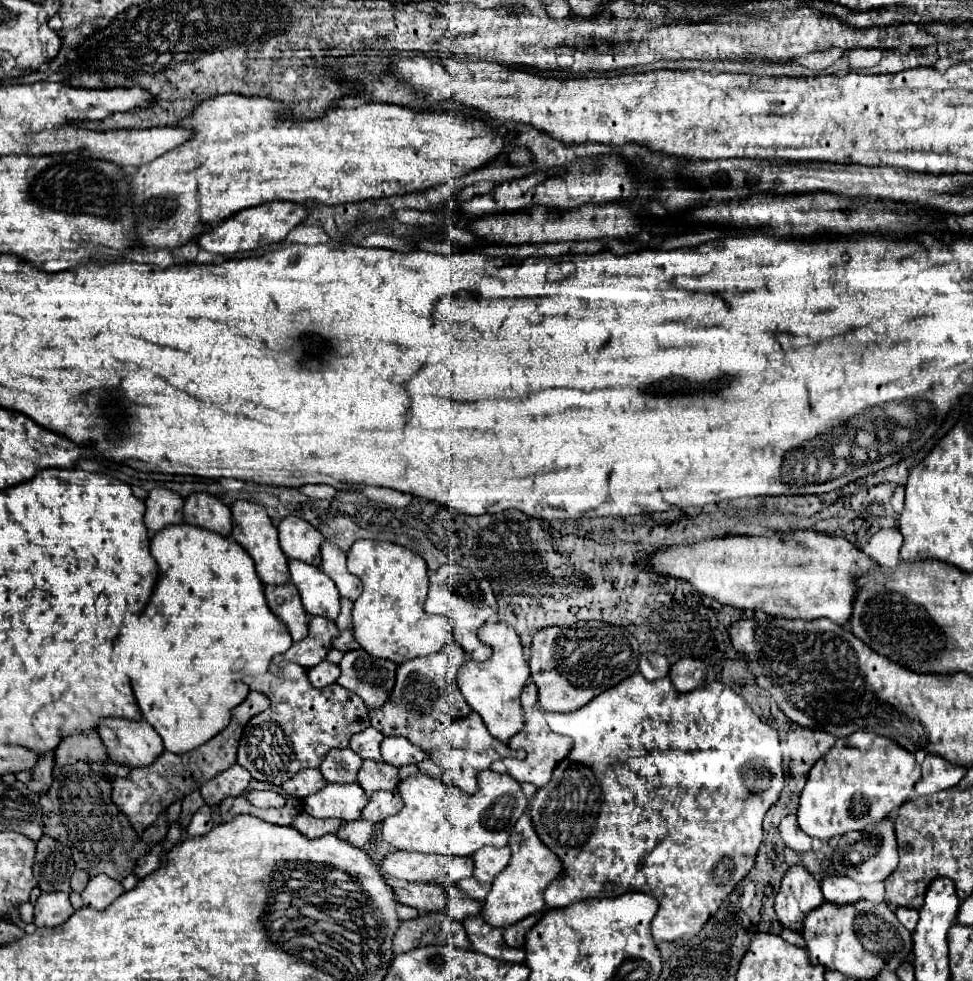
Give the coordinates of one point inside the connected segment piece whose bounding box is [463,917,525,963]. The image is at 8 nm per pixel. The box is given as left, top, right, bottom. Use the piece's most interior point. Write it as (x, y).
(486, 939)

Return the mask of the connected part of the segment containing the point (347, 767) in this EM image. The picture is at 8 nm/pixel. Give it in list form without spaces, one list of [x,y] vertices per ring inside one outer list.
[[[351,749],[343,751],[331,751],[323,759],[323,765],[319,771],[329,783],[355,783],[357,781],[357,771],[361,769],[363,759],[357,753],[351,753]]]

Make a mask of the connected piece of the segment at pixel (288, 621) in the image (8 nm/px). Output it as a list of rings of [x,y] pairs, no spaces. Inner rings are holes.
[[[293,583],[267,585],[265,597],[267,597],[269,609],[287,625],[293,641],[301,641],[303,637],[307,637],[309,615],[305,613],[299,591]]]

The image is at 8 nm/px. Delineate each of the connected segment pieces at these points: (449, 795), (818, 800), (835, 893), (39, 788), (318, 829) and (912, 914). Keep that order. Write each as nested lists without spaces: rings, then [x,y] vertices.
[[[483,771],[479,773],[479,791],[469,795],[455,785],[447,785],[441,779],[433,779],[429,775],[411,775],[403,779],[397,787],[405,807],[383,821],[383,839],[393,845],[395,849],[405,851],[419,851],[419,853],[441,853],[441,855],[473,855],[477,849],[491,845],[491,847],[505,847],[511,835],[515,821],[525,813],[527,799],[521,791],[521,785],[511,779],[507,773]]]
[[[859,731],[847,739],[837,739],[831,751],[809,771],[797,809],[799,827],[809,837],[821,841],[829,841],[831,837],[849,831],[861,831],[899,809],[921,779],[923,775],[915,755],[885,737]]]
[[[827,875],[821,881],[821,889],[823,889],[823,897],[825,897],[827,903],[853,905],[853,903],[857,903],[861,899],[859,883],[847,879],[847,877]]]
[[[41,755],[37,767],[33,769],[33,773],[19,773],[17,779],[21,783],[27,785],[27,789],[31,789],[37,795],[43,795],[49,791],[51,787],[51,771],[53,771],[53,755]]]
[[[299,813],[291,823],[291,827],[295,827],[299,833],[303,833],[309,839],[317,839],[323,837],[325,833],[337,833],[341,823],[335,819],[315,819],[309,813]]]
[[[897,909],[895,915],[897,915],[897,919],[903,923],[903,927],[913,933],[913,929],[915,929],[915,925],[917,925],[917,921],[919,921],[919,913],[917,913],[915,909]]]

